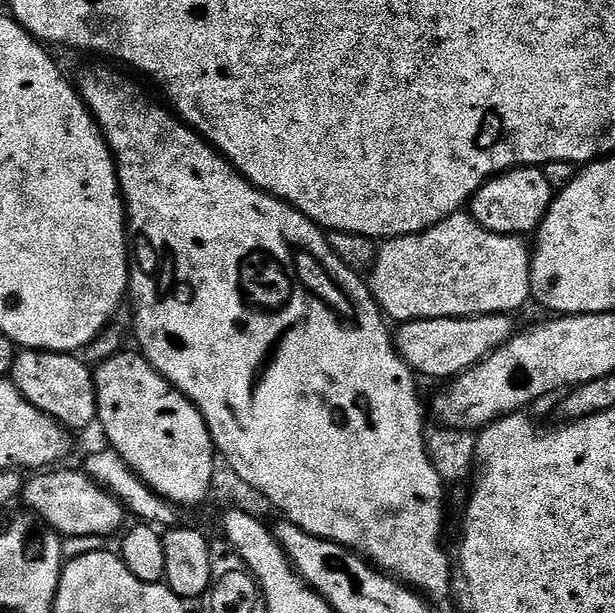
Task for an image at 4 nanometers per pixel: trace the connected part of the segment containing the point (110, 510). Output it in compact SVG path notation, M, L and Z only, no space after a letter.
M55 469L53 472L42 472L25 483L21 501L31 506L33 513L51 530L57 530L66 538L83 538L84 536L96 536L97 538L109 539L109 534L114 534L118 529L123 529L122 521L128 518L128 511L114 495L109 494L103 486L93 482L85 472L78 470Z

